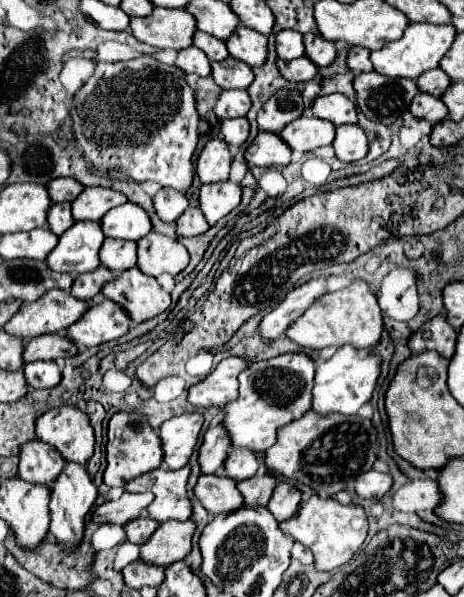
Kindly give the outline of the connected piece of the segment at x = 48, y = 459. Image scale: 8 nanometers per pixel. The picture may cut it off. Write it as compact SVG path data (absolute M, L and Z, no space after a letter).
M33 439L21 445L19 451L19 477L31 483L51 485L59 471L63 469L65 459L55 449L41 439Z

